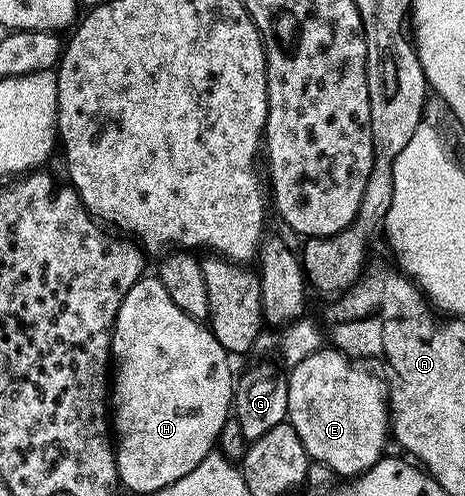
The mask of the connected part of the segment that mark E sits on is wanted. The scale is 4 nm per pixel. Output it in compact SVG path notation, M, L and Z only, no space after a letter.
M323 347L318 350L317 353L313 353L312 355L308 355L308 359L304 359L304 363L296 363L292 368L289 370L290 377L287 376L285 378L286 386L288 387L288 411L286 412L287 418L288 418L288 424L293 427L293 429L296 431L296 435L300 435L300 443L304 443L304 451L309 455L311 462L318 462L322 464L326 468L330 468L332 473L334 475L337 475L339 478L340 476L346 477L342 479L353 479L358 476L360 473L367 473L368 470L370 470L371 467L373 467L374 464L376 464L378 461L382 460L384 454L387 452L386 449L386 437L388 441L388 434L390 433L390 415L388 412L388 393L387 390L384 388L383 382L381 380L378 381L376 378L373 377L372 374L369 373L366 369L361 369L361 364L355 363L351 358L347 357L345 354L339 353L337 349L333 347Z

